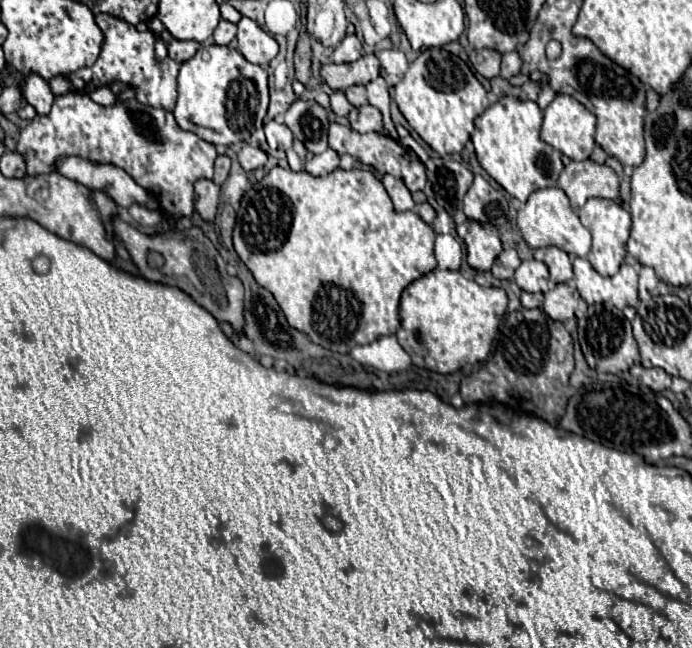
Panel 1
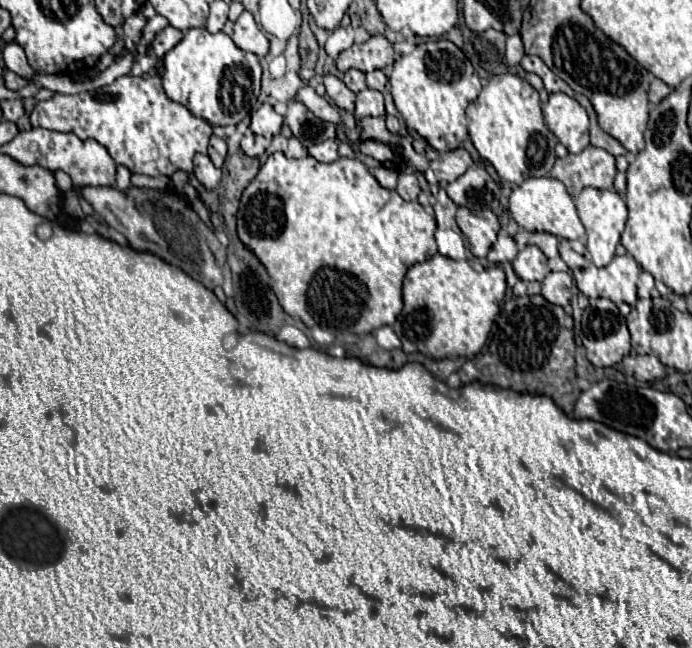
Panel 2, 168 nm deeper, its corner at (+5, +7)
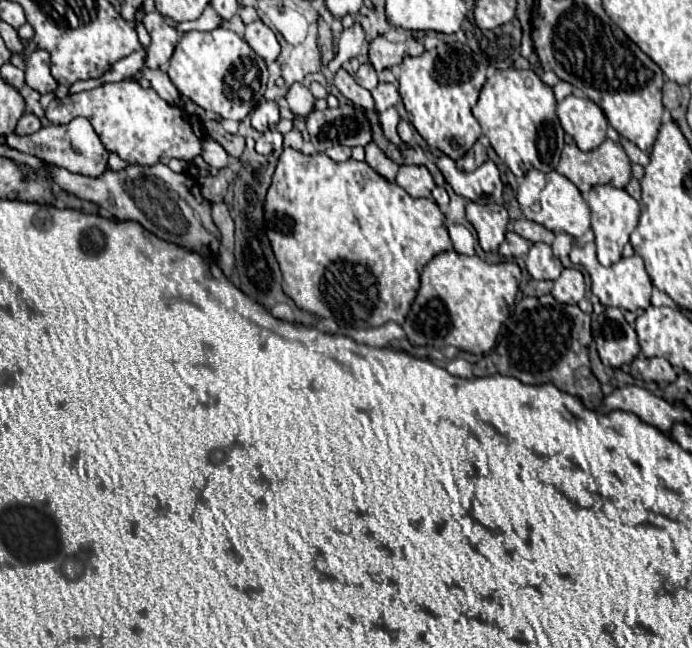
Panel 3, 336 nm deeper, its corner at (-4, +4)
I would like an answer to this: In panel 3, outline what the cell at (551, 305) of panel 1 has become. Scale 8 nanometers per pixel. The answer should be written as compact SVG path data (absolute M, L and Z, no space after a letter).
M563 269L559 279L555 279L555 287L551 295L559 303L579 303L585 297L585 279L579 269Z

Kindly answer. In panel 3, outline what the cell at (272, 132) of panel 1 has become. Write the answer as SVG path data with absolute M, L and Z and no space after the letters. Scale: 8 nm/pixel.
M274 101L260 103L251 113L251 124L259 132L273 128L279 120L279 107Z

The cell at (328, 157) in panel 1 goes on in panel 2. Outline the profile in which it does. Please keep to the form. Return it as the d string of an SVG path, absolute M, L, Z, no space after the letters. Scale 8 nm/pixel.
M326 140L322 144L316 144L312 148L308 148L308 154L312 158L316 158L318 162L334 162L338 158L338 142L336 140Z

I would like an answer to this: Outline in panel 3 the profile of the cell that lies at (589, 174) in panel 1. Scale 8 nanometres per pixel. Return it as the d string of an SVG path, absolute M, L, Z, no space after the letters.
M605 139L597 149L583 153L575 143L565 145L563 153L561 153L561 161L557 165L557 173L565 175L571 183L577 185L577 189L581 193L587 193L593 185L613 185L613 187L625 187L631 179L631 161L627 157L627 153L623 151L619 141L613 139Z

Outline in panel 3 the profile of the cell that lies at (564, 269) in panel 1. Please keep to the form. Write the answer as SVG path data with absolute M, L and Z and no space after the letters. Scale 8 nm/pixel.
M519 217L519 219L513 221L513 231L515 231L517 235L521 235L521 237L533 241L533 243L543 241L543 243L549 243L549 245L551 245L553 239L555 239L555 235L553 235L549 229L545 229L543 225L539 225L539 223L535 223L535 221L529 221L529 219L525 219L525 217Z

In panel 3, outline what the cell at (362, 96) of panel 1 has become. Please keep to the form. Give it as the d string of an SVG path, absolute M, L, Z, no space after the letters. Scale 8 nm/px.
M363 63L363 65L357 69L357 73L355 73L355 81L357 81L361 87L373 91L373 89L377 87L377 73L375 73L373 65L371 65L371 63Z

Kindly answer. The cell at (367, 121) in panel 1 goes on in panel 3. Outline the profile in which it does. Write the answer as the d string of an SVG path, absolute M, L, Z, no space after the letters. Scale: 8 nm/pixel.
M379 83L373 91L371 91L373 99L375 99L375 107L377 111L385 111L389 107L393 107L399 100L399 91L395 89L393 83Z

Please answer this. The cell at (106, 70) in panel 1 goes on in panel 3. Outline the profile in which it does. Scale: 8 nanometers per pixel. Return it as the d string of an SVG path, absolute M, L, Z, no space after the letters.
M209 5L209 7L203 11L203 15L201 15L199 19L179 23L179 31L213 31L213 29L217 29L217 27L221 27L221 25L225 25L225 21L223 21L223 19L217 15L217 11Z

